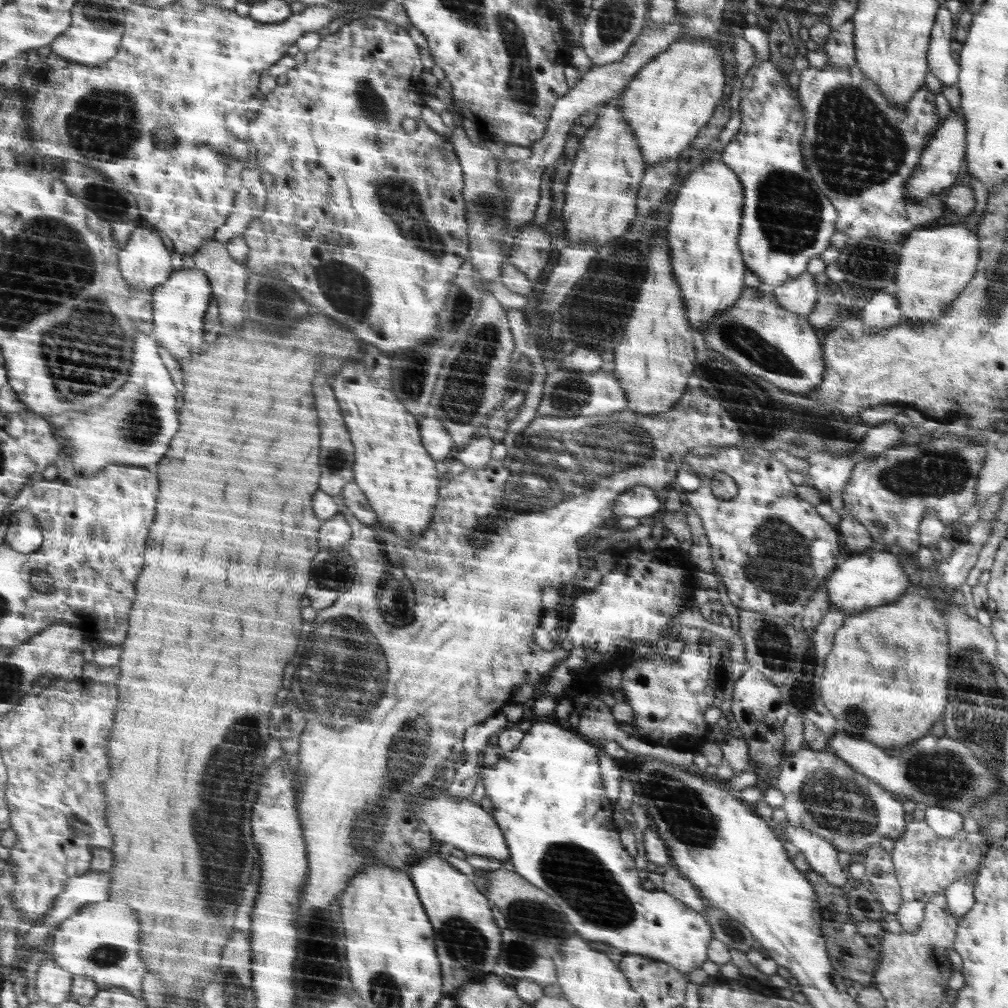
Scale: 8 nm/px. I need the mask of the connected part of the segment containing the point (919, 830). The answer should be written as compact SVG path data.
M910 816L907 832L898 837L891 853L893 868L901 888L901 900L895 912L898 922L906 931L920 929L924 920L928 901L936 894L946 893L951 884L966 873L976 873L983 846L972 846L964 829L950 837L941 839L924 818Z

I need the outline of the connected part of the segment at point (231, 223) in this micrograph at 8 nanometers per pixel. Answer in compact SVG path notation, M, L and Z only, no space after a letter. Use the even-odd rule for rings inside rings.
M254 166L252 170L244 170L242 176L242 188L239 197L236 198L236 209L231 214L228 222L218 230L216 241L228 244L234 238L243 237L244 231L254 218L262 215L266 206L266 186L262 184L262 168Z

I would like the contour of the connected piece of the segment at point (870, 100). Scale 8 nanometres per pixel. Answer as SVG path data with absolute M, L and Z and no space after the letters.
M855 62L844 69L806 68L800 74L797 91L803 102L807 122L807 133L802 141L803 157L813 182L840 212L836 232L845 232L849 240L872 236L894 244L918 226L937 220L944 214L942 198L938 194L912 199L906 193L907 181L918 167L926 146L924 134L928 138L938 122L934 94L926 86L920 88L910 102L893 106L880 87Z

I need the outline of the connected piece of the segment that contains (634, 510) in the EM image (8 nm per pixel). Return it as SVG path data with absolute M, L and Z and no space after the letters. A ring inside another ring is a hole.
M636 485L626 494L622 493L615 503L614 514L618 516L648 517L664 511L663 493L644 485Z

